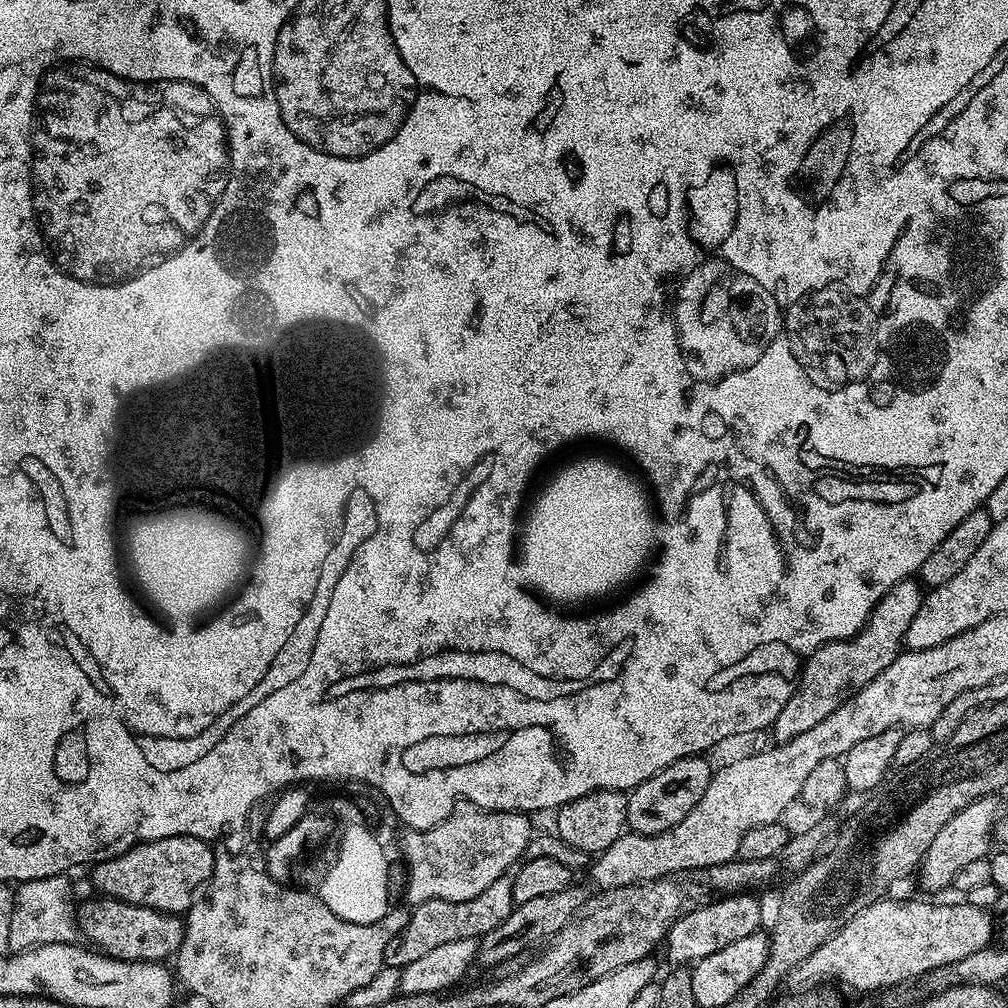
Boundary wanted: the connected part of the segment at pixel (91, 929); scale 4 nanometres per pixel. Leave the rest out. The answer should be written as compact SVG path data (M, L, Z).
M96 898L75 909L75 922L79 935L89 945L116 960L159 960L175 957L184 941L184 921L171 912L159 912L146 906L127 904L125 900Z

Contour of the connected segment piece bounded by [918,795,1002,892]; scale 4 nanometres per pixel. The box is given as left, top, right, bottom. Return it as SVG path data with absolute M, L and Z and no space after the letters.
M991 795L970 802L970 806L958 810L958 814L954 814L954 818L950 818L950 822L946 822L946 826L938 830L934 842L930 842L923 860L918 865L920 884L926 891L940 892L943 888L951 889L958 870L963 870L970 862L978 862L989 855L988 847L994 844L996 821L1002 815L1002 809L996 799L995 795Z

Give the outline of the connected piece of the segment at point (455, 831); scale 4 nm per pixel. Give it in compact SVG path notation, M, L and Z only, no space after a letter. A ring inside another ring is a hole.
M457 810L432 828L405 831L409 905L427 900L466 902L482 894L486 886L505 876L523 857L526 846L534 838L532 824L528 821L531 819L523 812L467 811Z

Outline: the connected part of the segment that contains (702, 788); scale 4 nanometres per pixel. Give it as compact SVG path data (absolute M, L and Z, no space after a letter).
M703 755L682 758L666 766L666 770L658 770L654 778L646 778L646 782L631 789L627 793L627 827L645 836L662 834L678 826L678 822L682 822L682 818L686 818L686 814L690 814L690 810L702 802L702 794L706 794L706 786L710 786L712 781L713 765L708 765L704 759Z

